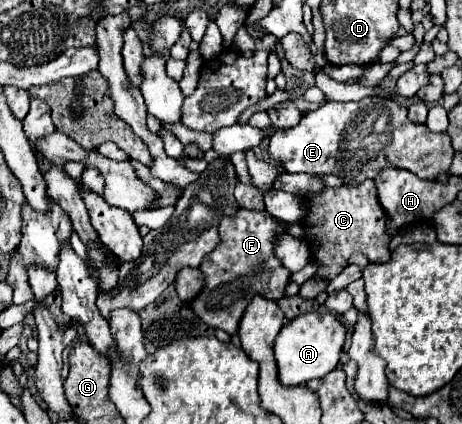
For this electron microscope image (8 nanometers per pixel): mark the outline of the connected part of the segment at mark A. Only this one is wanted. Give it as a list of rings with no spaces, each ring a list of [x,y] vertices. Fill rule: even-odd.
[[[302,313],[296,319],[288,321],[286,327],[278,333],[274,341],[274,355],[278,361],[280,383],[290,385],[306,385],[310,379],[324,377],[332,369],[336,369],[340,351],[346,339],[346,325],[332,313]]]

